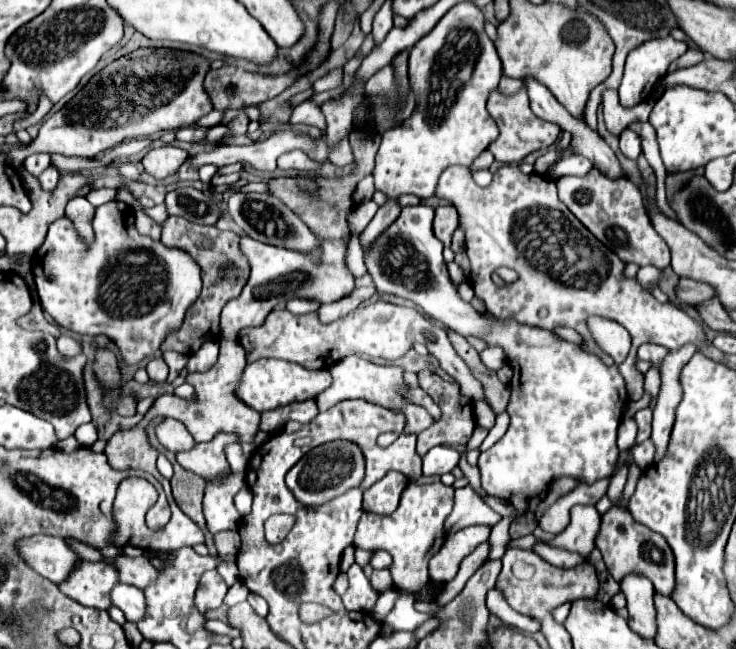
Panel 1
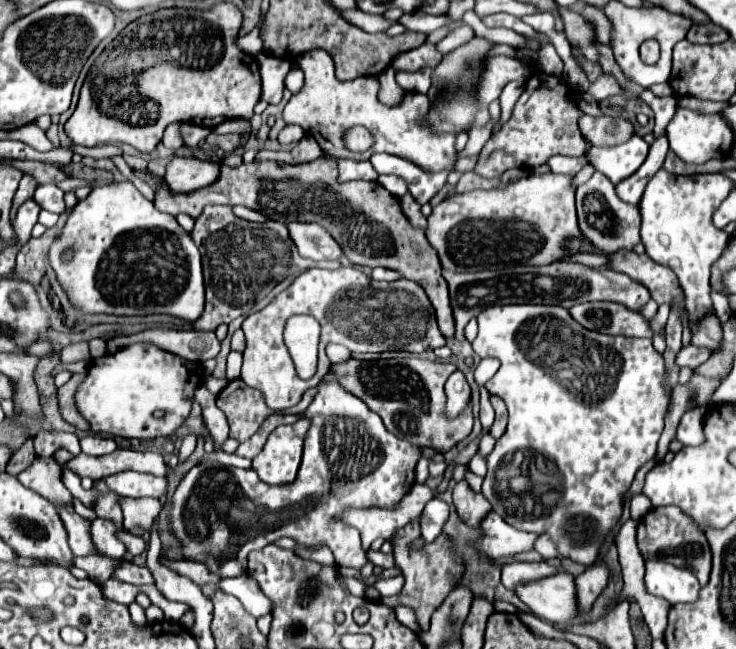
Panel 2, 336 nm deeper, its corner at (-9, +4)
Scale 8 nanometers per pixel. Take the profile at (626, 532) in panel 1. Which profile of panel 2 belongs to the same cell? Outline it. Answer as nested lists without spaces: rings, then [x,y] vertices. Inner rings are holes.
[[[663,506],[663,508],[651,508],[647,516],[639,520],[637,526],[637,546],[639,552],[643,554],[645,560],[663,560],[673,566],[687,568],[695,572],[697,580],[701,586],[709,582],[709,572],[711,572],[711,550],[707,544],[707,538],[703,530],[677,506]],[[697,546],[697,554],[695,554]]]

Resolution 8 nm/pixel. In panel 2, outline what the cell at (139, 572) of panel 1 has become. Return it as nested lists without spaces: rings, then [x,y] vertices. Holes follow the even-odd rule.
[[[95,518],[91,520],[91,540],[101,556],[109,558],[123,558],[125,556],[125,544],[115,536],[117,528],[113,528],[111,520]]]

